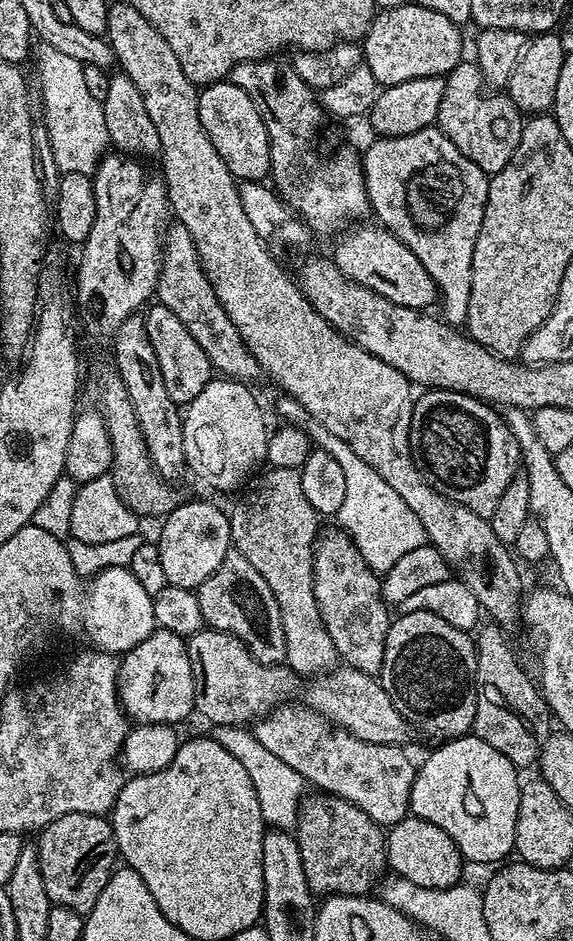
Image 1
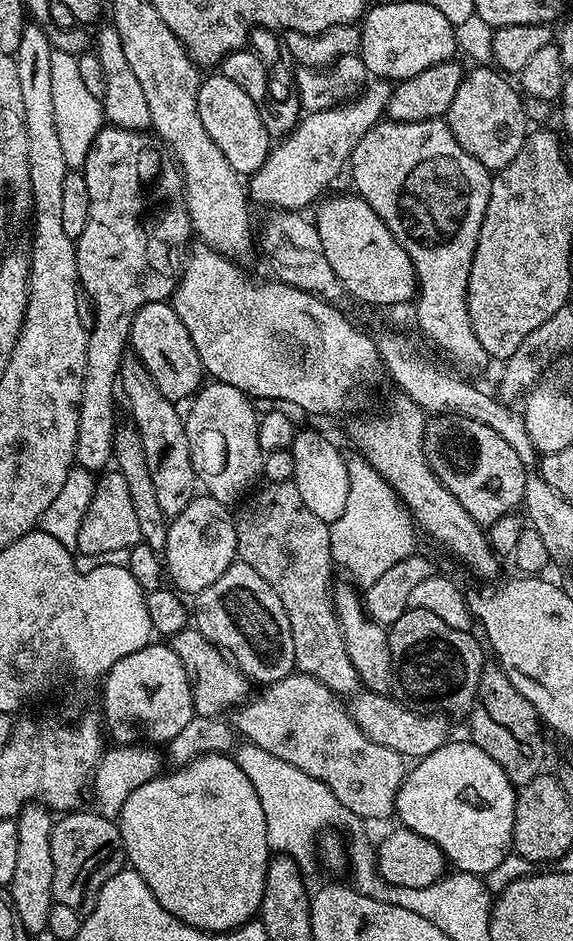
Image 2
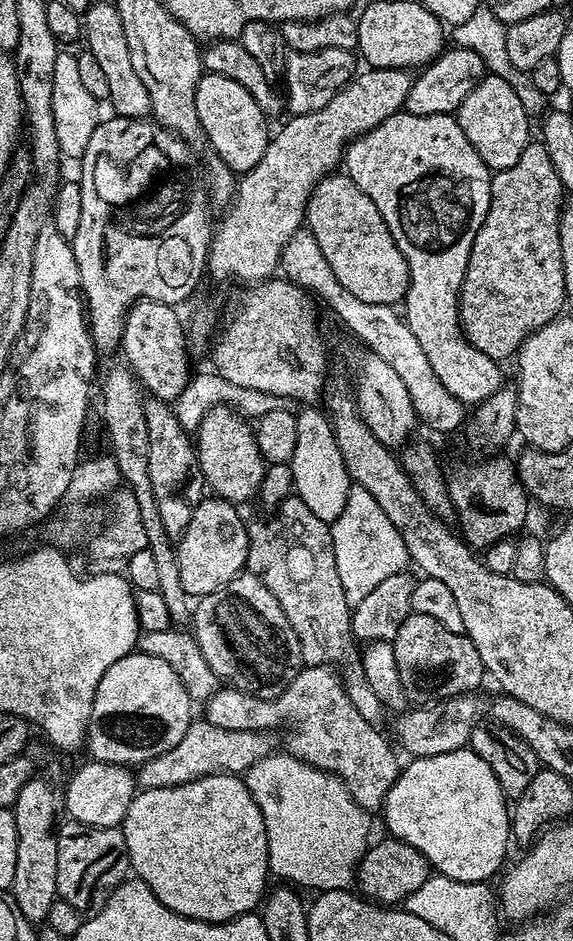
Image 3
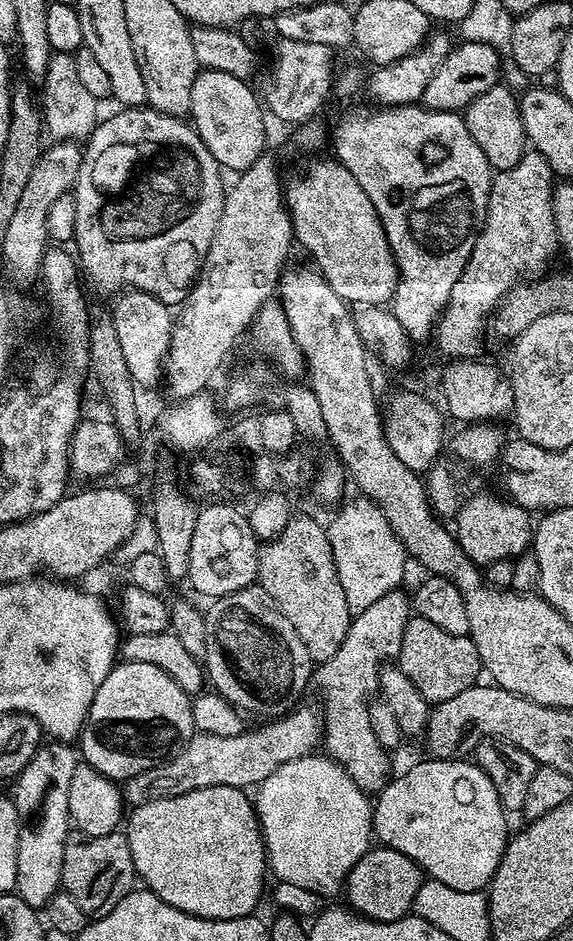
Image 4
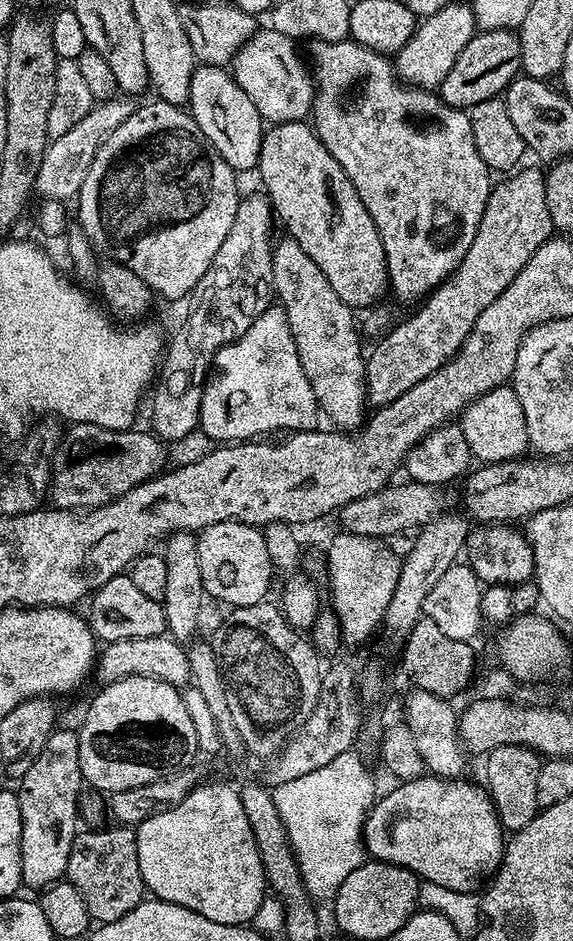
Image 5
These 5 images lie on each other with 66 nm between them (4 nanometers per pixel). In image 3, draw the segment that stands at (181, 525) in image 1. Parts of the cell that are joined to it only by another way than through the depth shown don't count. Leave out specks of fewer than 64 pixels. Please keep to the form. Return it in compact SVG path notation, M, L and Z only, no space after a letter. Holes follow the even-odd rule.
M205 498L194 510L190 526L186 526L180 535L175 552L182 586L188 597L214 594L214 590L226 586L226 582L245 571L248 563L248 525L245 517L240 517L236 510L237 505L228 500Z

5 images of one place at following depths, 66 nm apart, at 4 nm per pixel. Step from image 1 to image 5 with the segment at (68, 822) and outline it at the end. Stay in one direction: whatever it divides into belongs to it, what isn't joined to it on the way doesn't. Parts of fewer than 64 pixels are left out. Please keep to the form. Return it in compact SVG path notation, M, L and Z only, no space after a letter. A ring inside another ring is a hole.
M108 826L105 832L100 831L84 830L74 838L66 873L66 879L82 894L86 910L90 910L97 925L122 918L122 914L134 910L146 896L142 870L138 870L136 828Z

